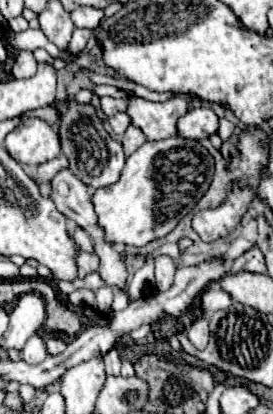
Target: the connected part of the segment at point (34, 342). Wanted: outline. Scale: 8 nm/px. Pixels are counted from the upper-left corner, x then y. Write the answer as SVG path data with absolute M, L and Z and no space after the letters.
M32 335L28 341L26 341L26 345L24 345L24 349L22 349L22 359L26 361L26 363L32 363L32 365L36 365L36 363L42 363L44 359L46 359L46 345L44 345L44 341L42 341L42 335Z

